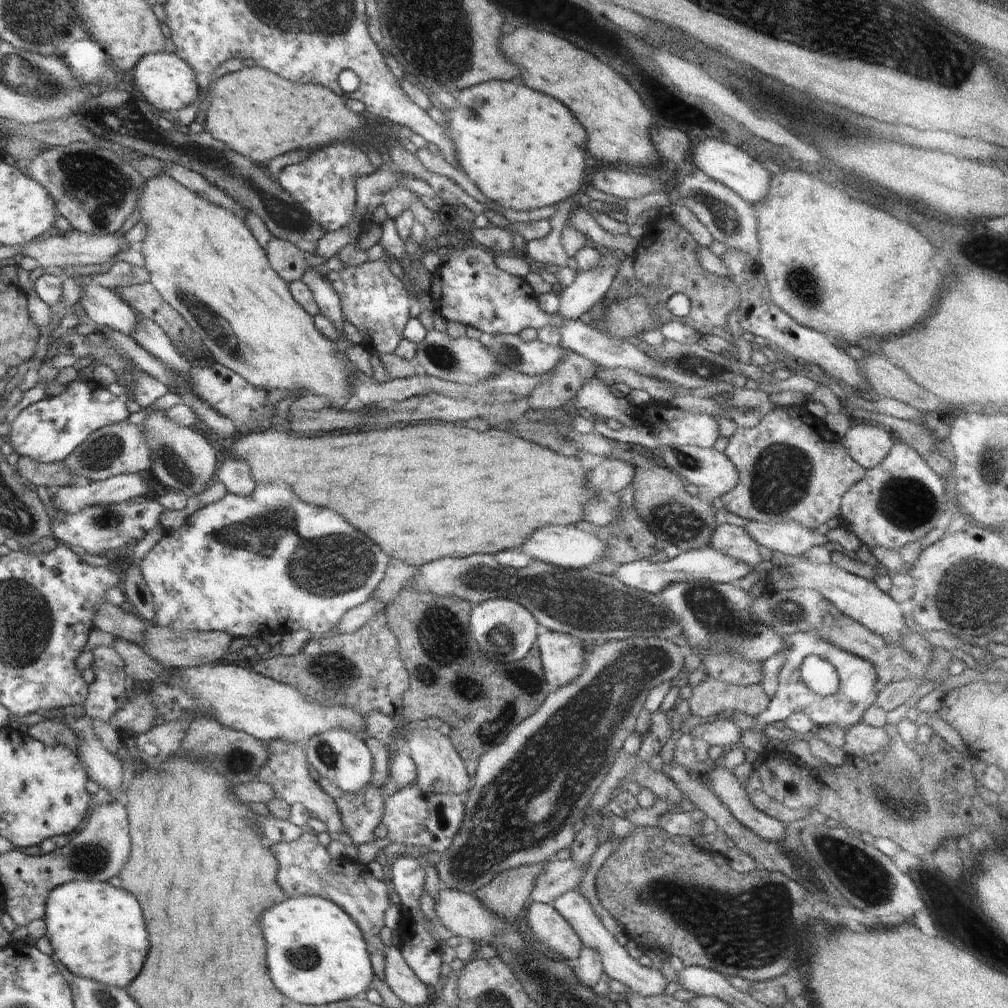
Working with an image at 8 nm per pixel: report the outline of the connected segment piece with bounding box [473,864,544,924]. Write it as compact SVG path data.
M532 864L532 866L520 866L499 872L482 888L478 888L473 895L498 918L508 920L514 924L522 908L526 906L528 897L538 872L544 870L544 864Z

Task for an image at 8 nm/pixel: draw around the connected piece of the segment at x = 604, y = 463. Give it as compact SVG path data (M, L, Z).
M616 456L597 459L598 466L590 470L588 488L598 494L616 493L634 478L634 466L628 460L620 460Z

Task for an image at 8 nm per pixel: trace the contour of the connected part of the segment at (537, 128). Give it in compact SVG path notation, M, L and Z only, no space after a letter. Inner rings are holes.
M484 82L463 90L455 96L456 106L445 110L448 134L454 142L459 168L464 170L488 200L503 208L529 211L550 204L559 205L581 191L583 180L589 173L586 163L586 130L566 106L550 96L526 88L524 84L512 82Z

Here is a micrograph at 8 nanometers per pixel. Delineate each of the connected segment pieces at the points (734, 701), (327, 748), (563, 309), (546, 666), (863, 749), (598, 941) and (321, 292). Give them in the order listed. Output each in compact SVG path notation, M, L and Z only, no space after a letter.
M709 677L692 687L688 703L690 713L697 718L712 716L718 710L744 712L757 717L770 704L770 697L761 684L737 686L734 684L713 683Z
M330 728L322 734L310 736L307 742L307 764L312 764L314 770L326 778L330 784L338 786L342 792L358 792L373 778L374 759L365 743L346 728Z
M614 253L602 254L602 266L590 272L579 270L576 281L563 288L560 296L558 318L580 321L580 317L595 310L605 299L605 295L617 274L620 260Z
M547 631L538 634L536 645L540 651L546 682L552 690L570 684L582 674L587 653L586 640L577 640L569 634Z
M861 721L845 730L845 742L842 748L846 754L852 756L868 756L884 750L889 743L892 743L892 739L884 727L873 727Z
M578 889L565 892L562 896L558 896L558 898L554 900L554 904L551 905L560 912L564 920L576 931L582 946L592 948L592 950L598 952L600 962L602 962L603 972L610 979L619 980L622 984L625 984L626 988L631 992L638 992L640 996L650 997L663 994L669 981L660 971L646 968L637 960L630 957L626 949L624 949L624 947L616 941L612 933L602 925L596 913L594 913L592 905L585 896L580 894Z
M308 270L301 278L312 292L312 296L319 308L319 313L328 320L344 335L344 316L342 314L341 300L338 292L330 286L323 270Z

